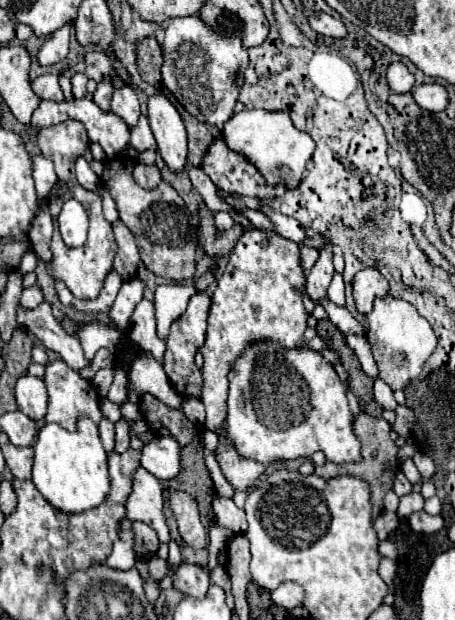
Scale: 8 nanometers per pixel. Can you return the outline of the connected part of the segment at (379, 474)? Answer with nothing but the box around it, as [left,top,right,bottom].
[314,414,398,520]

